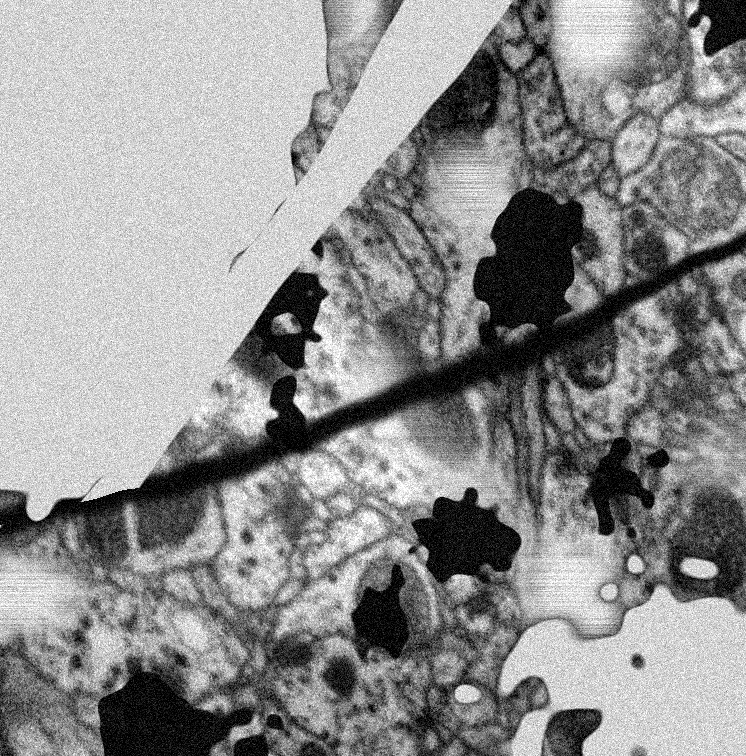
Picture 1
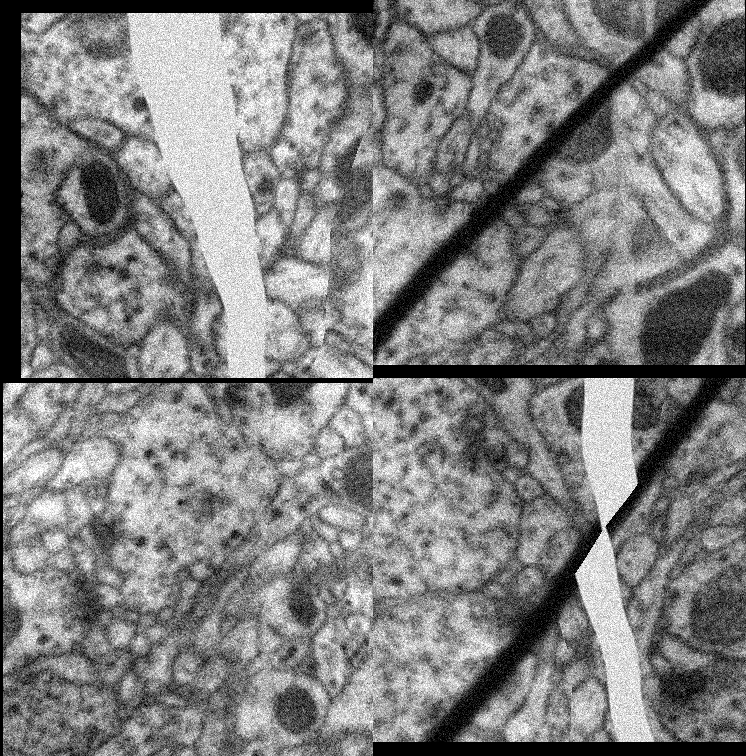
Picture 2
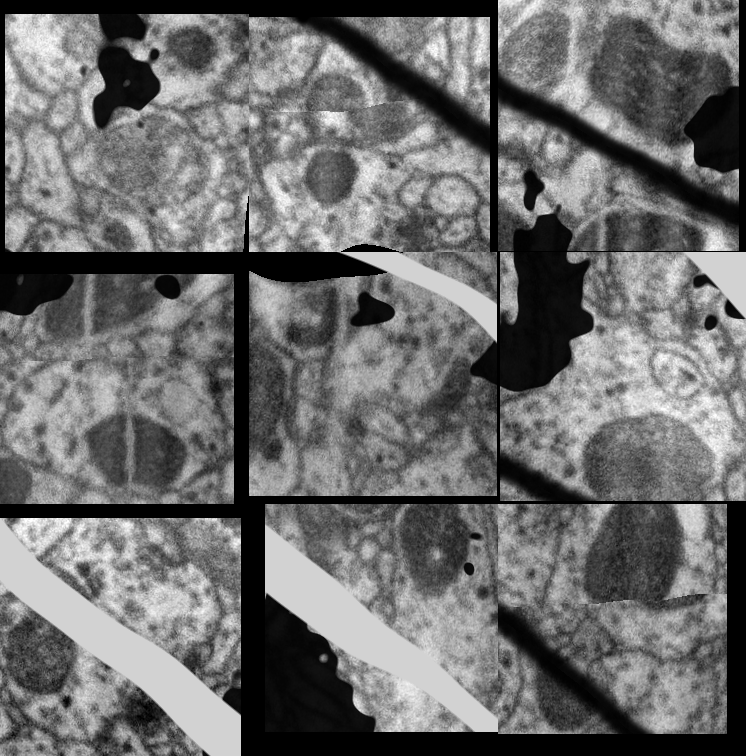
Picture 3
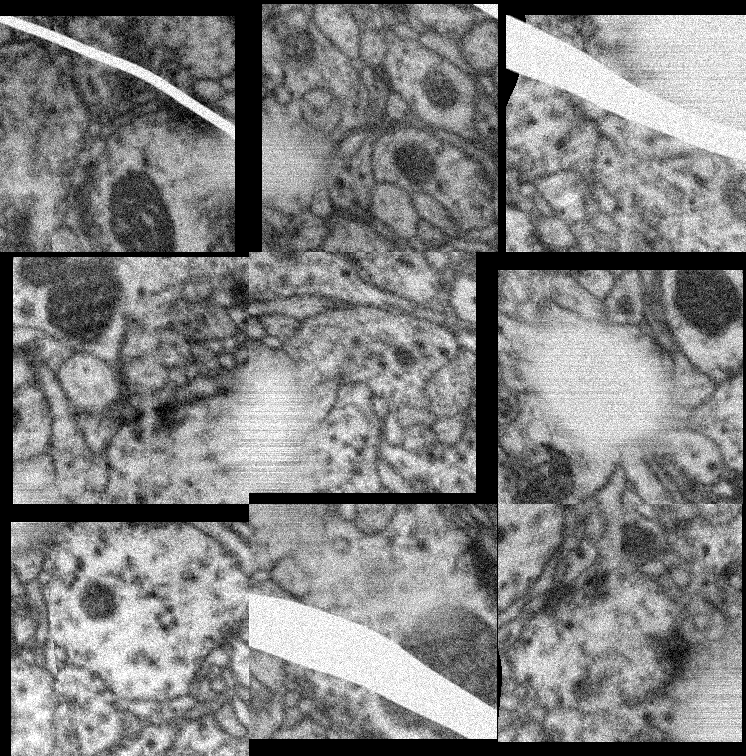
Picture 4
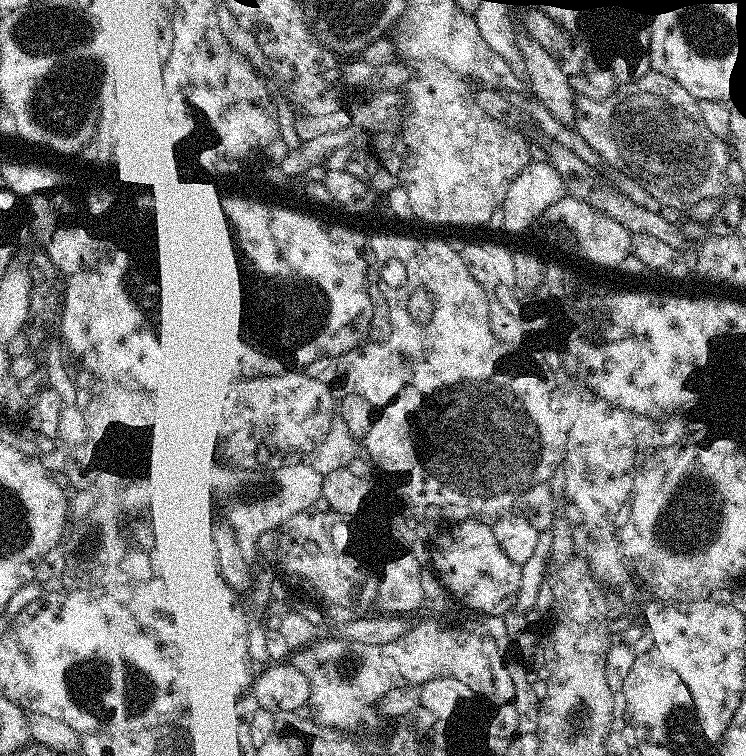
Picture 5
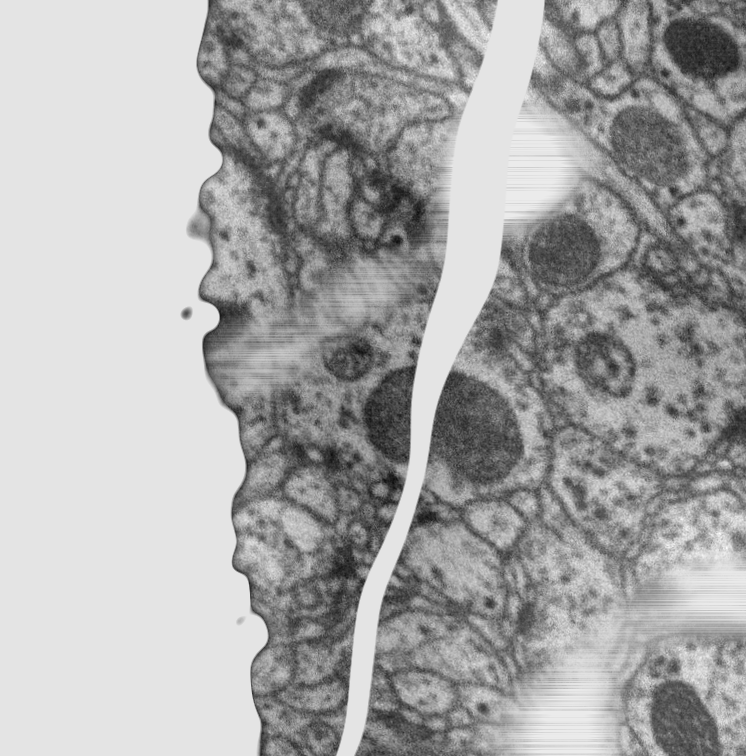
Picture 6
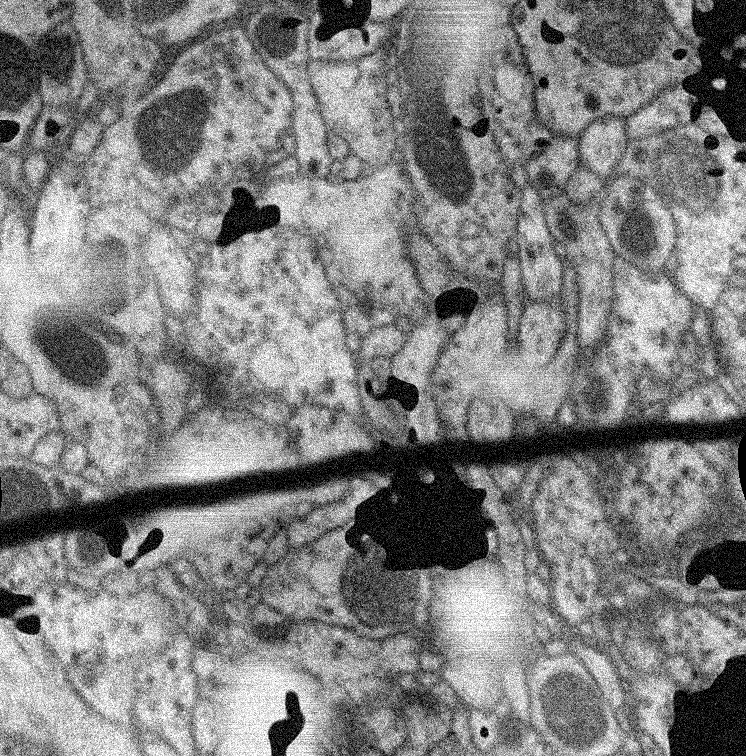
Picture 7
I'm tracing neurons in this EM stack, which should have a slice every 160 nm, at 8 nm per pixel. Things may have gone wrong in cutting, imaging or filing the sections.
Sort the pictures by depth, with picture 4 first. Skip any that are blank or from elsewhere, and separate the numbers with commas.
4, 6, 5, 3, 1, 7, 2

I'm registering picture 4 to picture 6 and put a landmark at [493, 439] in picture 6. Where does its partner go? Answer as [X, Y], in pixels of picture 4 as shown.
[488, 670]

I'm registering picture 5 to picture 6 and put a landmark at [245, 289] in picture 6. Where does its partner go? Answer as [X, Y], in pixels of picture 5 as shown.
[316, 282]

